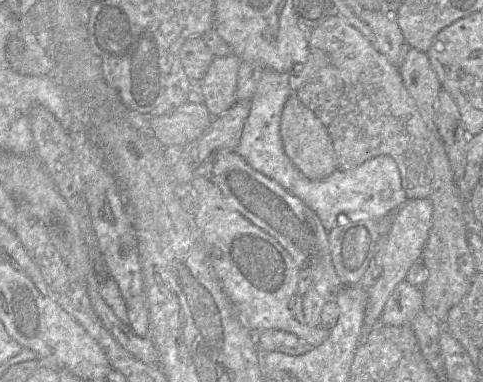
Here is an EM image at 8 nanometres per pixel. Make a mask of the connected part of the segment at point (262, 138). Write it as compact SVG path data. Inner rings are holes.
M264 69L252 96L251 108L245 121L236 152L252 168L275 180L293 195L301 199L319 217L327 231L339 221L371 218L378 220L398 210L408 199L402 188L400 172L395 160L388 155L370 158L351 169L336 169L321 180L306 178L286 155L280 135L281 115L287 99L295 92L289 85L289 73ZM389 188L392 196L382 200L380 193Z

